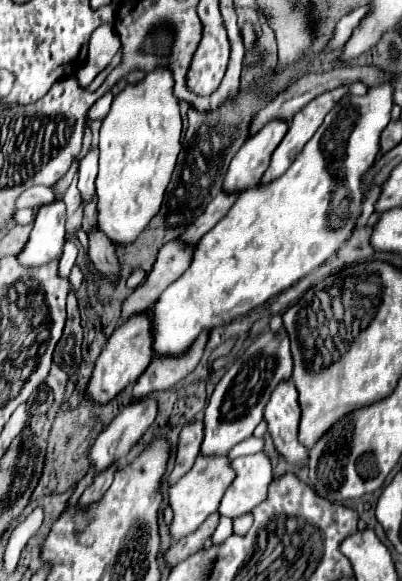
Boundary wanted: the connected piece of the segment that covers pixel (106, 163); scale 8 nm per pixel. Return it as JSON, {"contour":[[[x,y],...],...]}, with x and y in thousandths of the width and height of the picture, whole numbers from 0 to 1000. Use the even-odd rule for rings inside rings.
{"contour":[[[391,114],[371,124],[351,141],[316,145],[276,179],[271,196],[251,217],[246,238],[246,303],[241,303],[241,337],[246,337],[246,392],[281,417],[331,417],[376,382],[376,375],[396,365],[405,348],[410,324],[425,310],[440,265],[450,258],[450,200],[445,200],[445,172],[430,162],[430,127],[415,114]]]}

